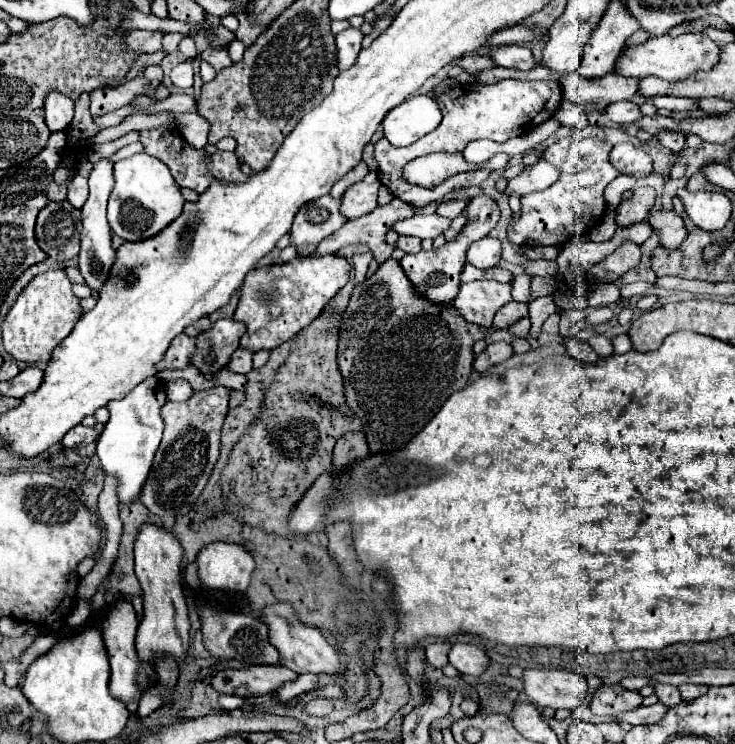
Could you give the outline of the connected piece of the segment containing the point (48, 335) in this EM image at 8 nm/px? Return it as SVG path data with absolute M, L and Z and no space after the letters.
M51 268L37 274L17 296L3 320L3 346L17 362L49 362L53 348L73 330L83 314L79 298L71 290L65 268Z

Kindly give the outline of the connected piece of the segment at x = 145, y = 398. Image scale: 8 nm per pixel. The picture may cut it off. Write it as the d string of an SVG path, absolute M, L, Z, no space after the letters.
M153 376L135 386L125 398L111 400L107 404L111 416L97 442L95 454L101 464L101 474L113 476L117 480L117 498L121 504L133 504L135 500L139 500L139 494L153 464L153 456L161 442L163 418L159 410L165 404L165 400L165 384Z

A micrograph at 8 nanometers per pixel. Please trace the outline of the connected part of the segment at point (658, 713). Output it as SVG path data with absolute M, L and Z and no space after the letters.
M657 702L657 704L653 704L653 706L639 706L639 708L631 710L631 712L623 712L623 714L619 714L615 720L617 720L619 724L627 722L627 724L631 724L631 726L655 724L655 722L659 722L659 720L665 716L665 712L667 712L667 708L663 708L663 704Z

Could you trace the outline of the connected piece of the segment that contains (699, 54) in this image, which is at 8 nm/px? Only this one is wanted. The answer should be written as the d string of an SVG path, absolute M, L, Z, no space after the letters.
M669 34L659 36L659 38L649 38L645 44L631 46L623 52L623 56L617 60L617 72L623 76L633 76L633 78L645 78L645 76L657 76L667 82L679 82L693 78L697 72L707 72L715 68L719 62L719 46L707 38L705 34L683 34L677 38L671 38Z

